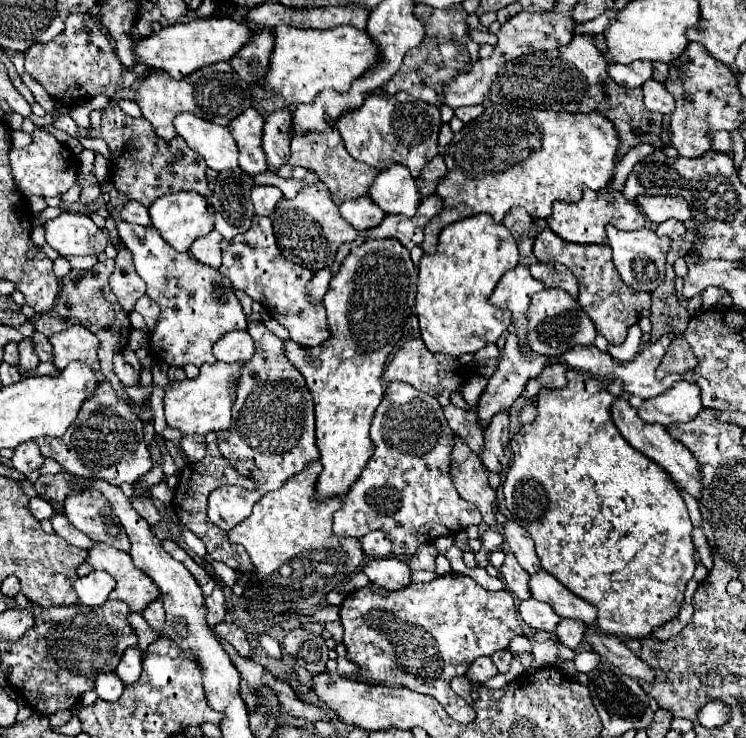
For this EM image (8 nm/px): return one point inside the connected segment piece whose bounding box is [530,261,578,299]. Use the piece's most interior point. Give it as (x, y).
(552, 274)

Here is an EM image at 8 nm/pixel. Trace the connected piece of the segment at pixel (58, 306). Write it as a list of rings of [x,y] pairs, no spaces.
[[[106,259],[106,261],[98,261],[92,269],[86,271],[78,271],[72,269],[64,279],[62,279],[62,289],[56,297],[54,307],[48,313],[42,313],[36,321],[36,331],[44,333],[46,337],[60,333],[64,329],[68,329],[70,325],[82,325],[88,331],[92,331],[98,339],[100,339],[100,349],[98,349],[98,359],[100,359],[100,371],[104,373],[104,377],[114,385],[116,393],[126,399],[128,403],[132,403],[128,399],[128,395],[122,391],[122,383],[118,381],[118,377],[112,371],[112,357],[116,353],[122,353],[122,349],[126,347],[126,339],[130,333],[130,319],[128,313],[122,311],[122,307],[118,305],[116,297],[110,293],[108,287],[108,277],[114,271],[114,261]]]

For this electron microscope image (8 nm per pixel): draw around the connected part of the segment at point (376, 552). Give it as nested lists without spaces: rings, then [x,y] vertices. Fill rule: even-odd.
[[[370,531],[358,539],[366,557],[388,557],[392,553],[392,545],[384,531]]]

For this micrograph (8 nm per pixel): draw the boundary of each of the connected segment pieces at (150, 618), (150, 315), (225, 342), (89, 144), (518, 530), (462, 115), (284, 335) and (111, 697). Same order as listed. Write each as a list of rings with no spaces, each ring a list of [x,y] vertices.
[[[156,599],[154,603],[150,603],[146,607],[146,611],[142,613],[142,617],[146,619],[146,623],[150,623],[150,627],[154,627],[154,631],[162,633],[162,623],[164,623],[164,607],[162,601]]]
[[[140,297],[136,301],[136,307],[134,307],[144,319],[146,319],[146,333],[150,333],[158,321],[158,313],[160,313],[160,307],[150,299],[150,297]]]
[[[230,331],[230,335],[214,343],[214,355],[218,361],[224,363],[250,361],[254,355],[254,341],[248,331]]]
[[[78,136],[80,143],[83,145],[85,149],[94,150],[96,153],[100,153],[103,155],[108,161],[112,159],[110,155],[110,151],[106,142],[100,138],[84,138]]]
[[[508,521],[504,527],[504,539],[528,575],[534,575],[542,569],[540,559],[534,551],[534,541],[530,539],[530,533],[524,527],[516,525],[514,521]]]
[[[476,105],[476,107],[458,107],[454,113],[456,113],[456,117],[458,117],[460,121],[468,123],[468,121],[476,119],[478,115],[482,115],[482,111],[484,111],[484,105]]]
[[[272,317],[268,319],[269,320],[266,321],[263,320],[263,323],[269,331],[283,341],[290,339],[289,333],[284,329],[284,327],[282,327],[275,319],[272,319]]]
[[[116,673],[98,675],[96,687],[94,687],[94,691],[98,693],[98,699],[104,699],[104,701],[118,701],[122,695],[122,689],[124,689],[124,685]]]

